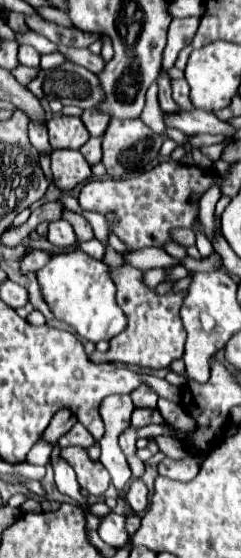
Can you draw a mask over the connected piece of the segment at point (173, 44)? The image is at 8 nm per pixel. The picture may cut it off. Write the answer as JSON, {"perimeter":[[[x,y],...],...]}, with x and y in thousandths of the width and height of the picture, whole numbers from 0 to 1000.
{"perimeter":[[[817,30],[718,34],[710,38],[701,63],[693,63],[693,84],[685,84],[685,95],[676,95],[676,124],[701,124],[701,120],[726,116],[743,91],[801,73],[817,48],[826,48]]]}

